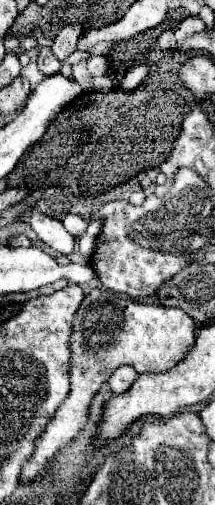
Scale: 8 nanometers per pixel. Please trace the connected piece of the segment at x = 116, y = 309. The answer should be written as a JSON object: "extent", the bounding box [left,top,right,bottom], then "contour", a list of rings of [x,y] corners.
{"extent":[24,288,194,482],"contour":[[[94,288],[86,294],[72,328],[72,360],[70,360],[70,394],[64,404],[56,410],[56,416],[48,422],[46,430],[36,440],[36,452],[28,464],[24,464],[24,482],[36,478],[48,458],[52,458],[62,446],[66,446],[86,424],[86,414],[92,396],[108,380],[108,376],[128,364],[138,374],[142,372],[166,372],[172,368],[194,342],[194,320],[188,318],[180,308],[164,308],[154,304],[140,304],[122,300],[108,290]]]}

